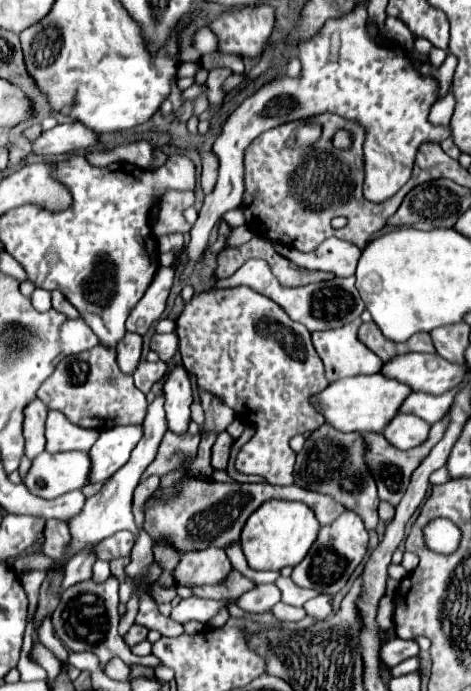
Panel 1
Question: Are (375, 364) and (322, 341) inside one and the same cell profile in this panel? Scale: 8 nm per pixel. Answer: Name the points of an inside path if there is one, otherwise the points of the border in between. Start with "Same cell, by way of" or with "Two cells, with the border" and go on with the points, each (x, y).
Same cell, by way of (343, 347)

